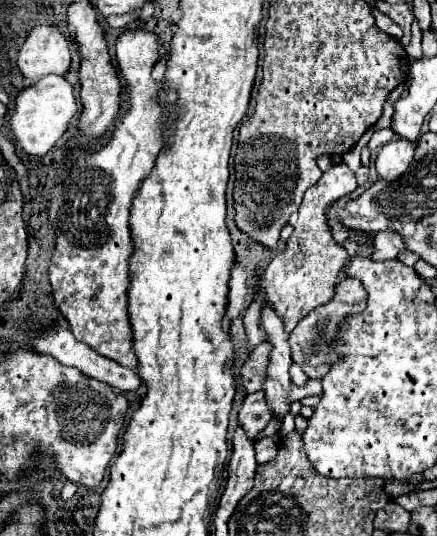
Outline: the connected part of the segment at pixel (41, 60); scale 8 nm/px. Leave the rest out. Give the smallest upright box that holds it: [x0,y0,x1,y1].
[17,25,69,85]

